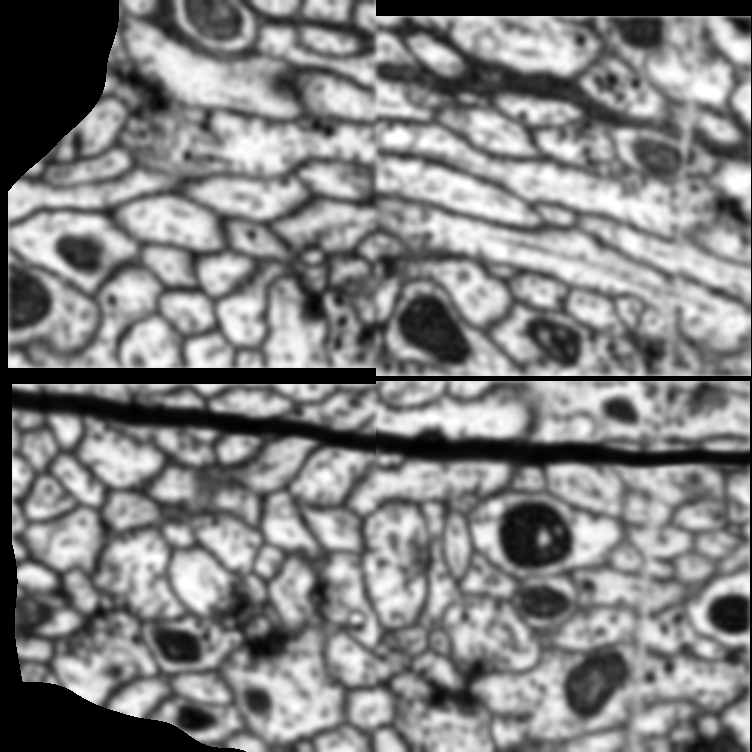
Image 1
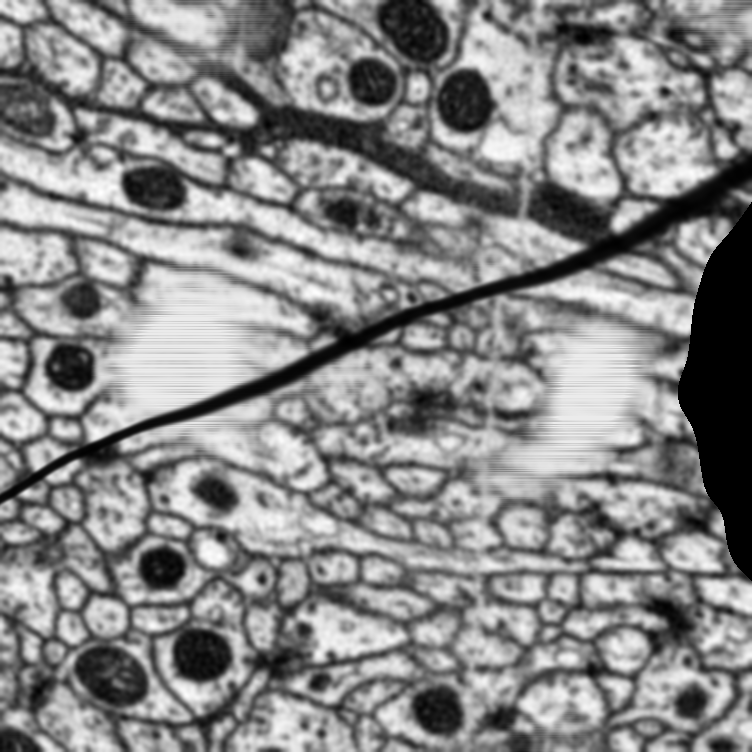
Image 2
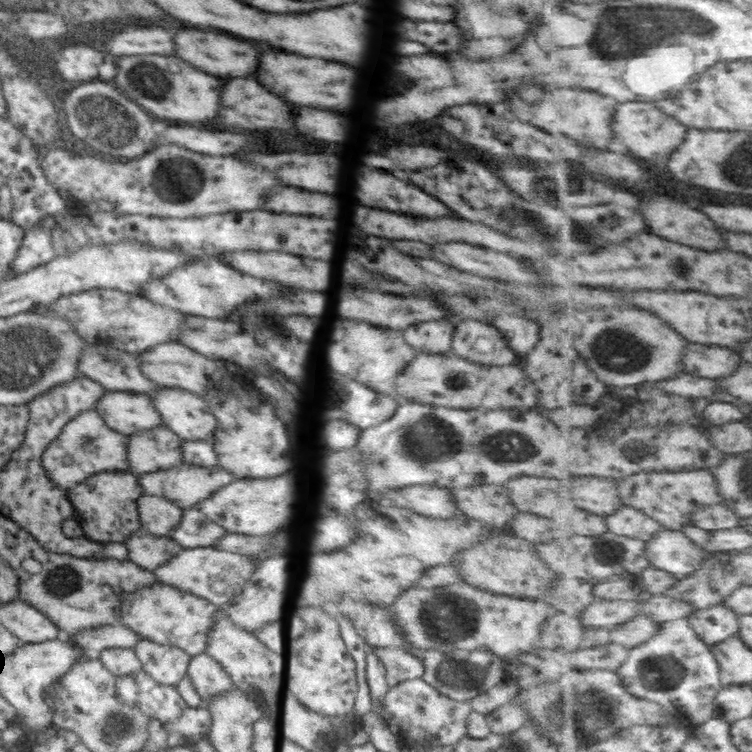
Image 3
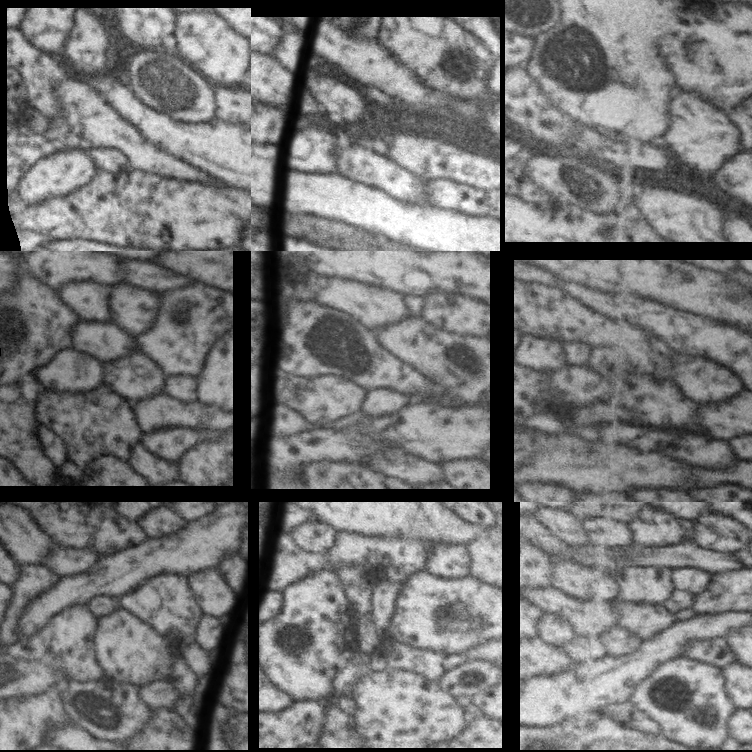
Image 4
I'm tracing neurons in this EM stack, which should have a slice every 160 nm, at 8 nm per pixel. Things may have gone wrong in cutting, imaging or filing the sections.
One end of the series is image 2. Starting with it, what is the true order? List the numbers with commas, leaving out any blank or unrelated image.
2, 4, 1, 3

